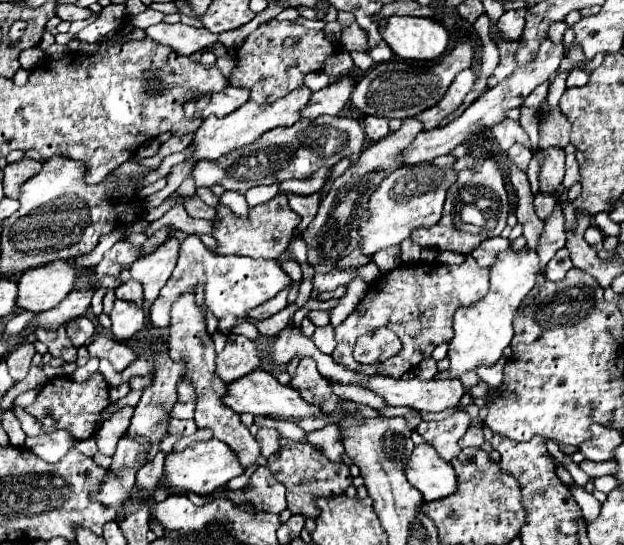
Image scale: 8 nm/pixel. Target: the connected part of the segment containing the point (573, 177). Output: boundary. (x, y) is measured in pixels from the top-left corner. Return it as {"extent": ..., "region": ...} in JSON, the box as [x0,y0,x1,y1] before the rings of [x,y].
{"extent":[562,153,579,189],"region":[[[575,153],[566,154],[566,175],[564,175],[564,181],[562,181],[566,189],[568,189],[570,185],[579,182],[579,167]]]}

